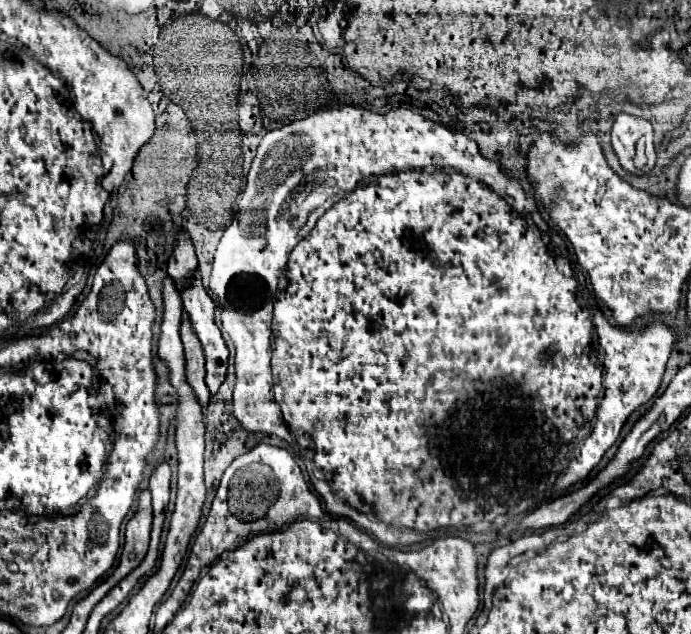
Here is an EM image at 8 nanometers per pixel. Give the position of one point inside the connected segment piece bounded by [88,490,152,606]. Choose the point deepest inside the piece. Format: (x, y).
(137, 533)

